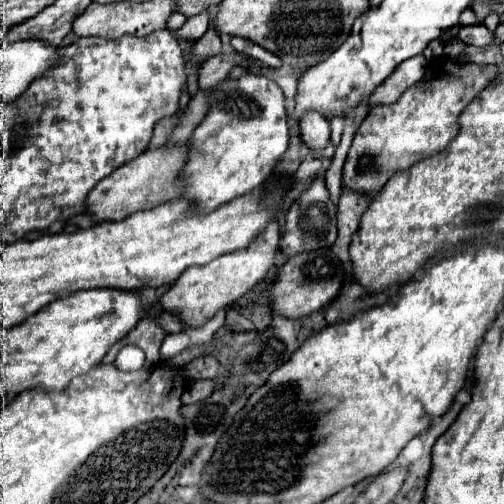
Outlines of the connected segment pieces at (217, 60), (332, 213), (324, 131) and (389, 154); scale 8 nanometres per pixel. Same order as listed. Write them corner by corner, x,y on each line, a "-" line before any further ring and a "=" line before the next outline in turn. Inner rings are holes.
238,52
232,54
218,54
208,58
198,68
198,88
200,90
212,90
220,80
224,80
234,64
246,66
246,56
240,56
=
316,176
312,184
298,196
298,200
292,202
286,214
284,234
280,236
280,250
286,256
296,256
300,252
328,248
334,244
334,240
336,240
336,206
330,200
330,194
324,184
324,176
=
306,112
300,120
302,140
310,150
324,150
330,142
330,122
318,112
=
446,60
438,66
432,66
420,84
408,88
400,100
396,104
390,106
378,106
374,108
368,118
360,124
354,142
348,150
348,158
344,162
342,168
342,184
354,192
360,194
376,194
388,180
390,176
394,176
396,172
404,172
410,166
414,166
416,162
430,158
438,152
442,152
442,148
446,148
450,144
450,140
458,134
458,116
460,112
482,92
482,88
486,88
490,84
490,80
494,80
498,74
498,66
478,66
478,64
456,64
452,60

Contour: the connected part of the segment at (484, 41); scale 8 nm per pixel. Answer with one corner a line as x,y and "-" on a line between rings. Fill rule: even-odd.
472,24
472,26
464,26
458,32
458,38
464,44
472,44
472,46
490,46
494,40
494,32
490,32
488,28
484,28
484,24

